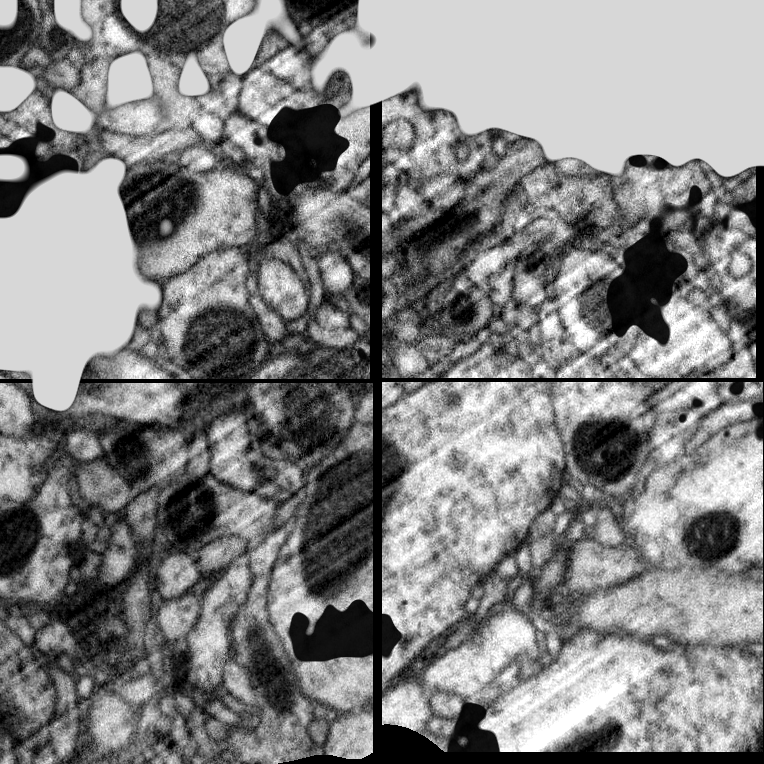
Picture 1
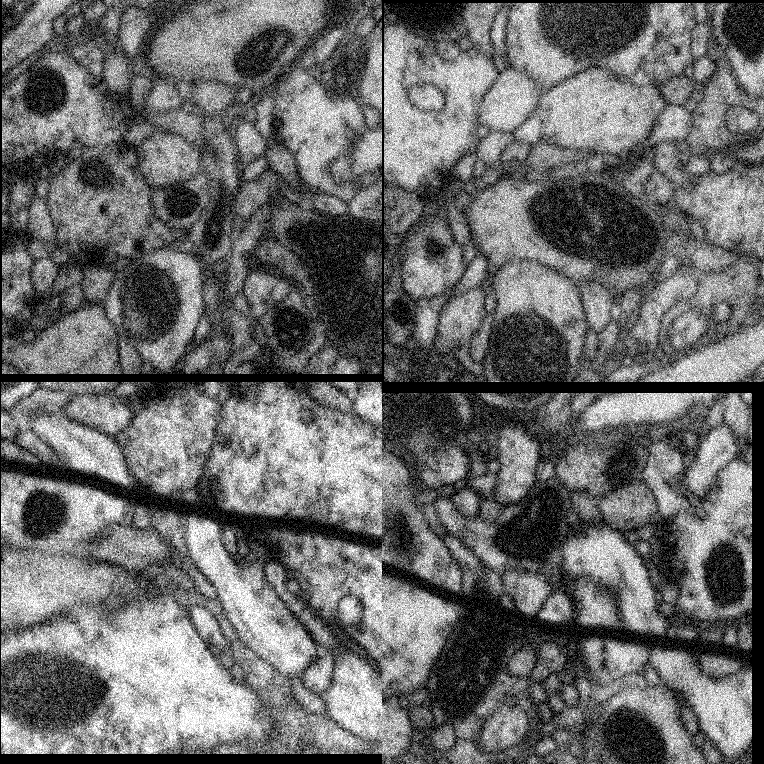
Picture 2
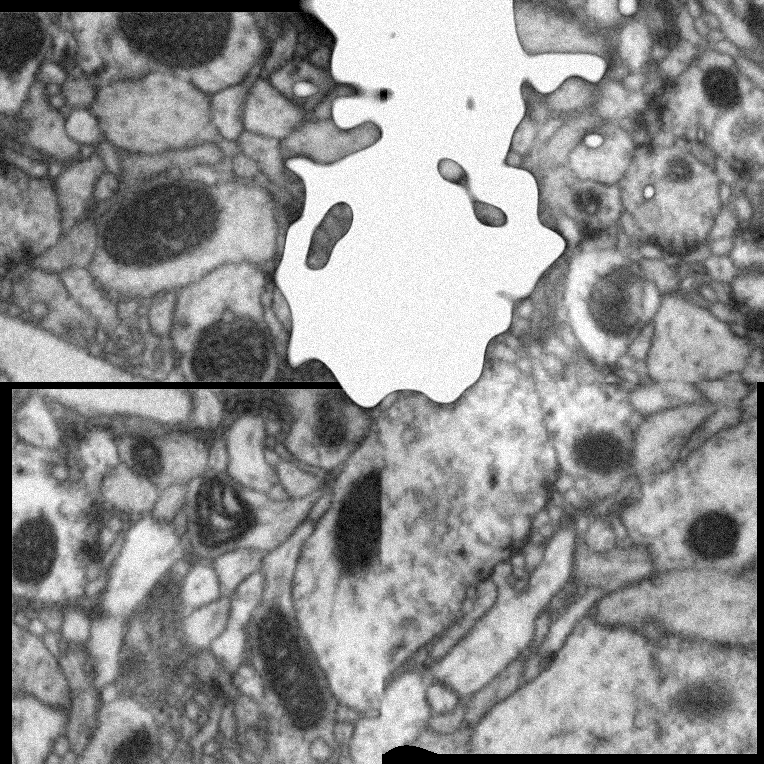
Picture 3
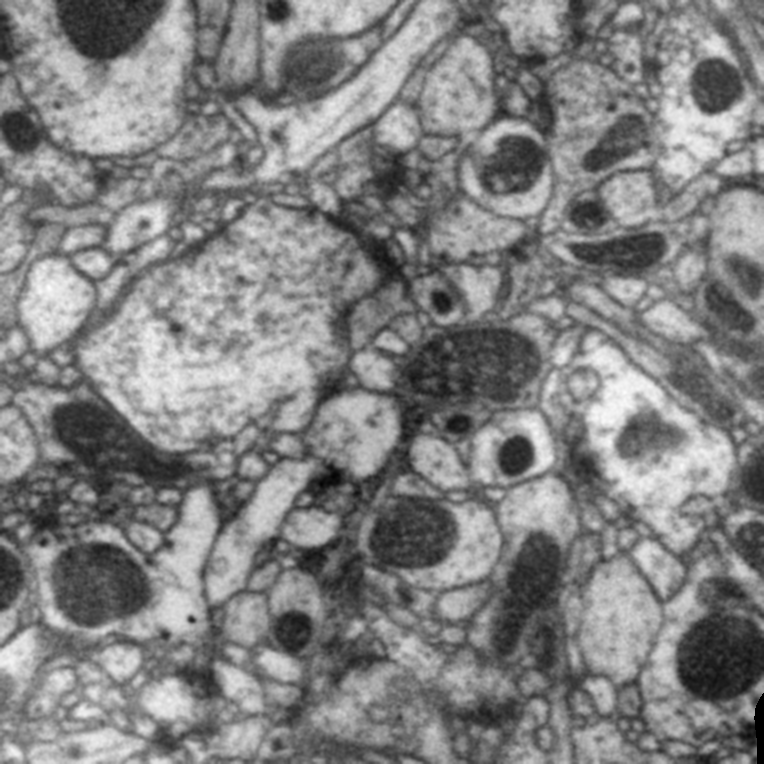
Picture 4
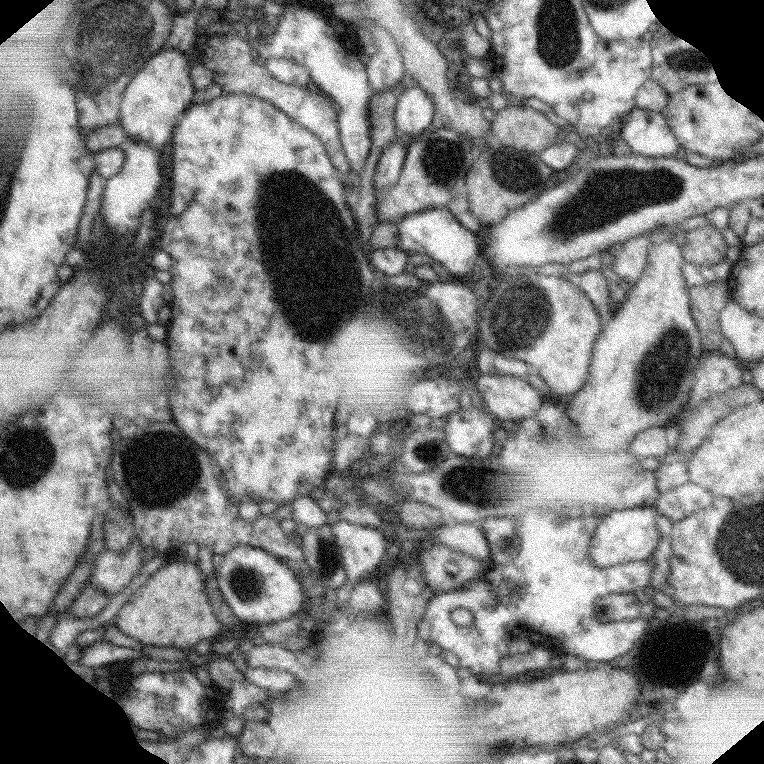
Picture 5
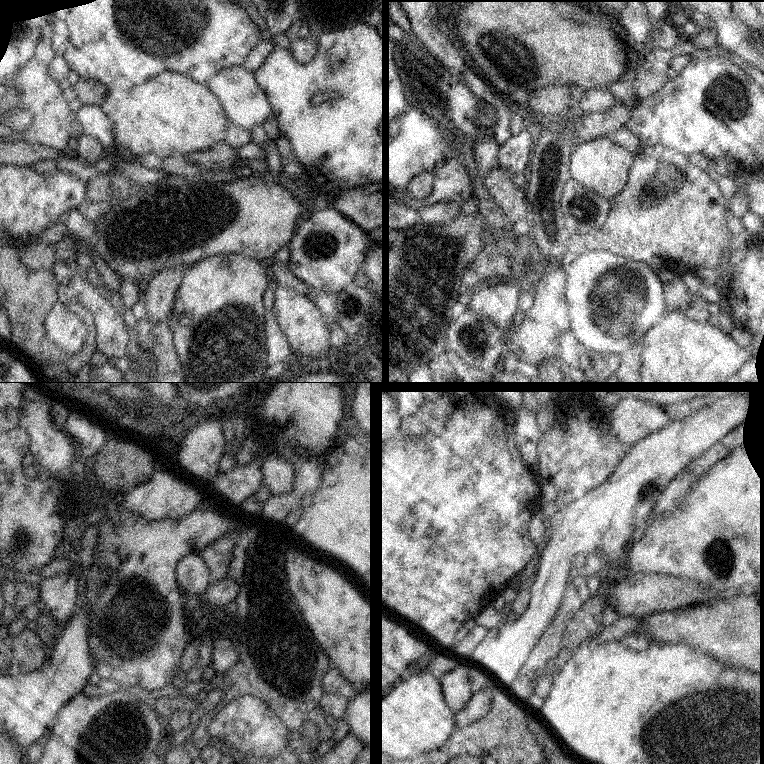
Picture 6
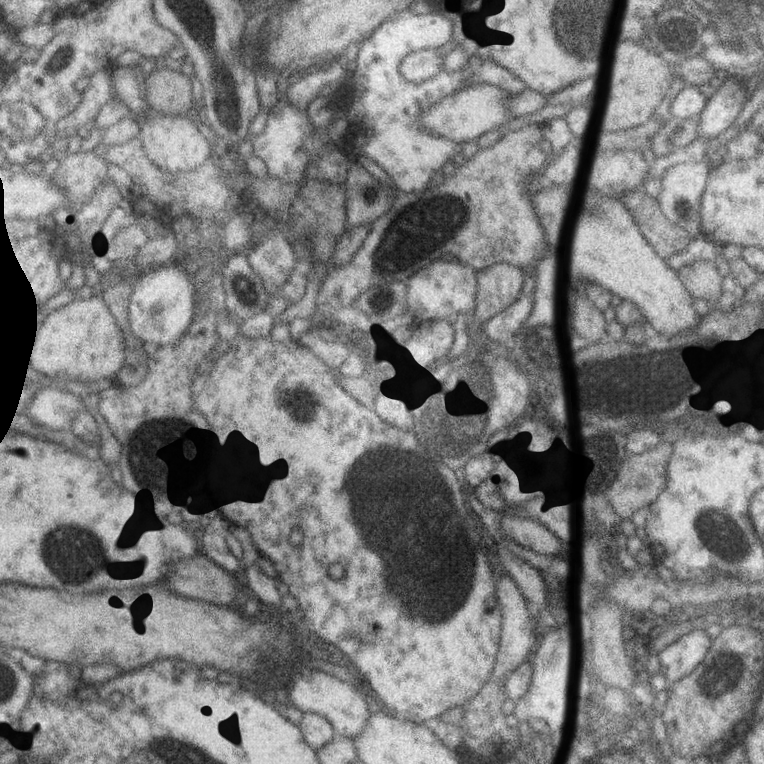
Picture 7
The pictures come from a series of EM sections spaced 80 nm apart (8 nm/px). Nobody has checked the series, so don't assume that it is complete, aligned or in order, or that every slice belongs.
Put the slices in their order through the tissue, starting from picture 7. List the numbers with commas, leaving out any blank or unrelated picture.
7, 5, 1, 3, 2, 6, 4

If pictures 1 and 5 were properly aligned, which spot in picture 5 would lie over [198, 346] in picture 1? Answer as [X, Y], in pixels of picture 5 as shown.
[533, 298]

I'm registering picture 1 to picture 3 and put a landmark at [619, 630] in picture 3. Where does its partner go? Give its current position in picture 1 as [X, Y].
[625, 629]

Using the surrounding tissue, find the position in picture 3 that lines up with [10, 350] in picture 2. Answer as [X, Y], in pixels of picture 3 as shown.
[756, 341]

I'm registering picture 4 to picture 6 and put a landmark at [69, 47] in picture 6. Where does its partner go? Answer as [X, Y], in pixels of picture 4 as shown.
[670, 738]

